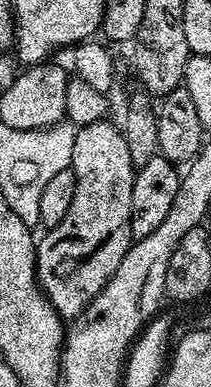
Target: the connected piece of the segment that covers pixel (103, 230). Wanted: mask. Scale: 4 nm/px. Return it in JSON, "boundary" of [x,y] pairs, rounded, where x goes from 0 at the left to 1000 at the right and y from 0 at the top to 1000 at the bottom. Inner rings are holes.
{"boundary":[[[526,313],[445,318],[441,323],[403,323],[370,331],[346,364],[346,406],[336,408],[336,442],[365,457],[365,491],[346,499],[346,530],[327,530],[327,550],[308,550],[308,563],[289,568],[289,581],[237,589],[218,599],[223,610],[199,620],[180,620],[166,643],[166,713],[185,718],[185,747],[223,765],[227,778],[251,788],[251,798],[303,829],[355,829],[389,817],[412,801],[417,788],[455,773],[498,747],[498,736],[536,716],[536,705],[555,705],[555,685],[573,685],[573,672],[592,667],[592,654],[611,654],[630,625],[621,612],[621,532],[630,530],[630,468],[649,434],[611,406],[611,382],[592,370],[592,354],[578,336],[559,326],[545,328]]]}

